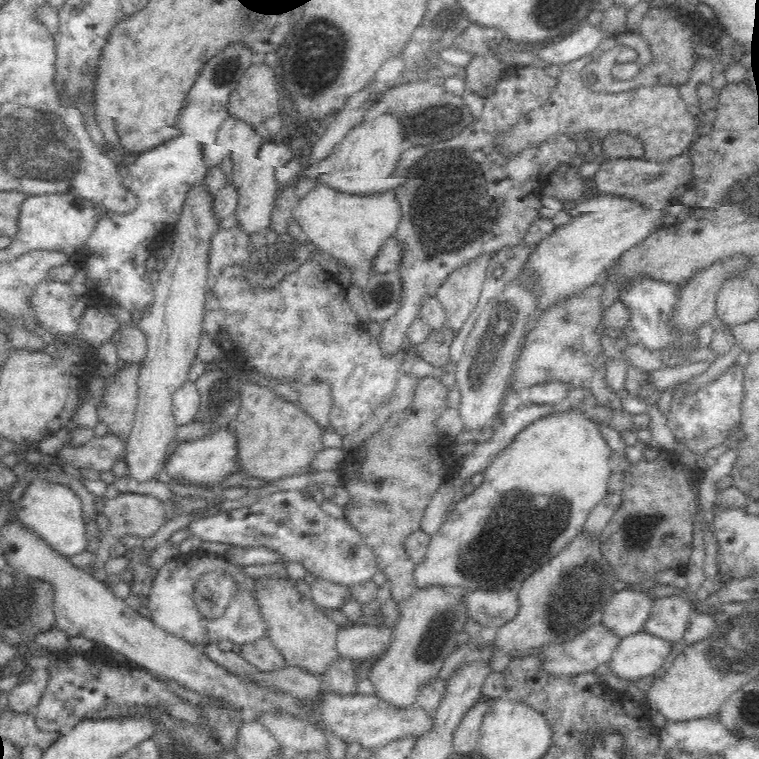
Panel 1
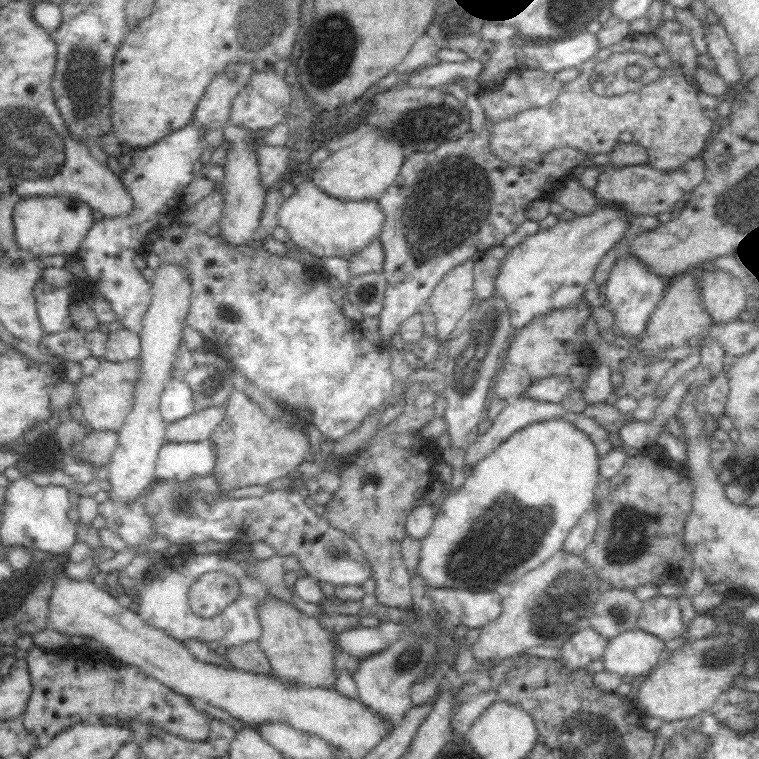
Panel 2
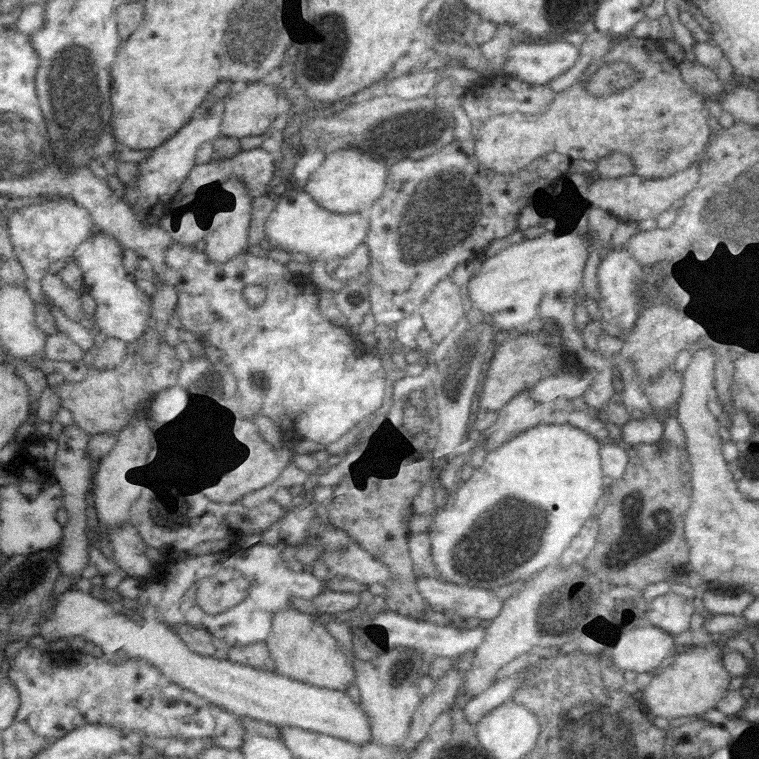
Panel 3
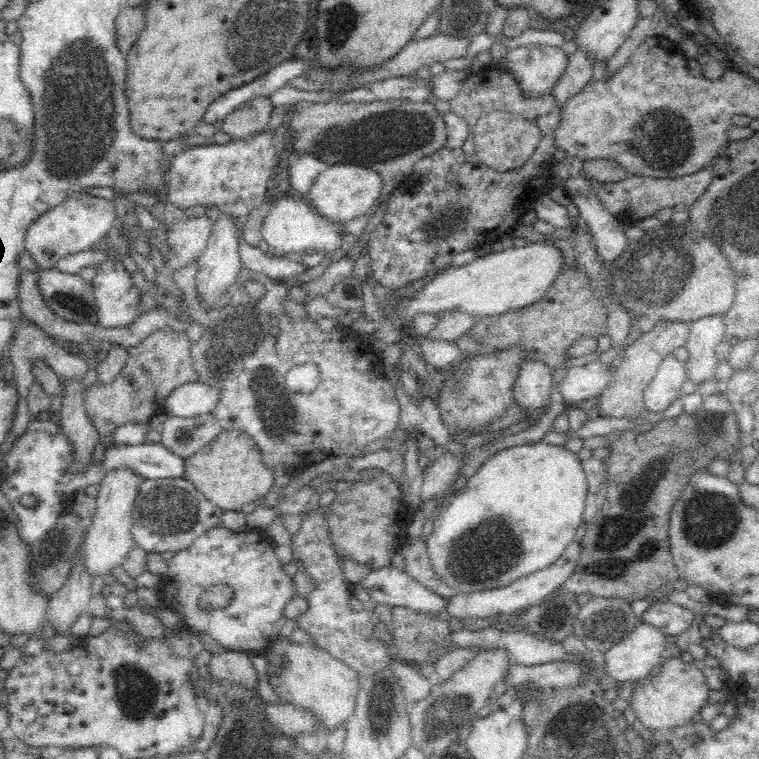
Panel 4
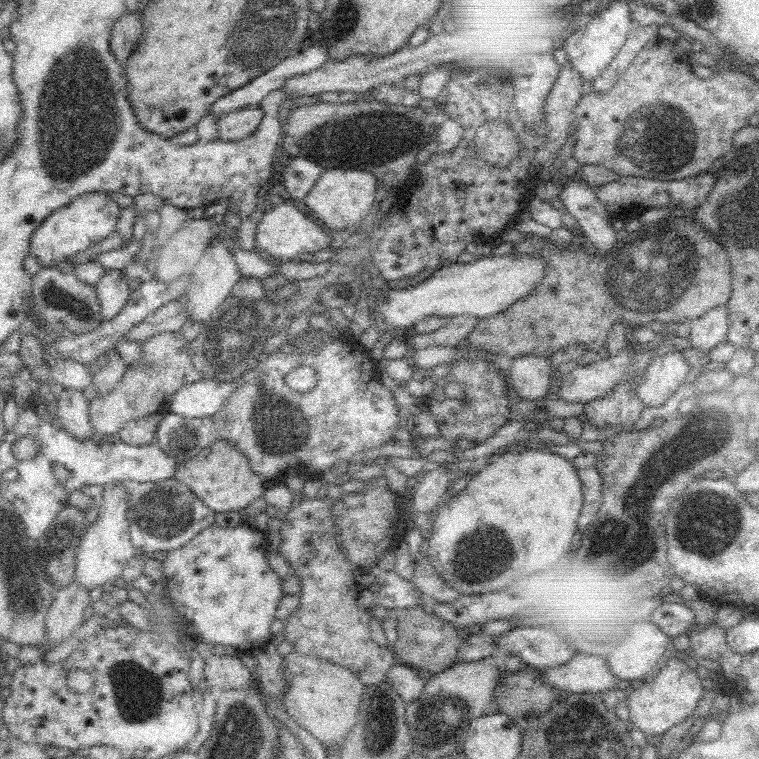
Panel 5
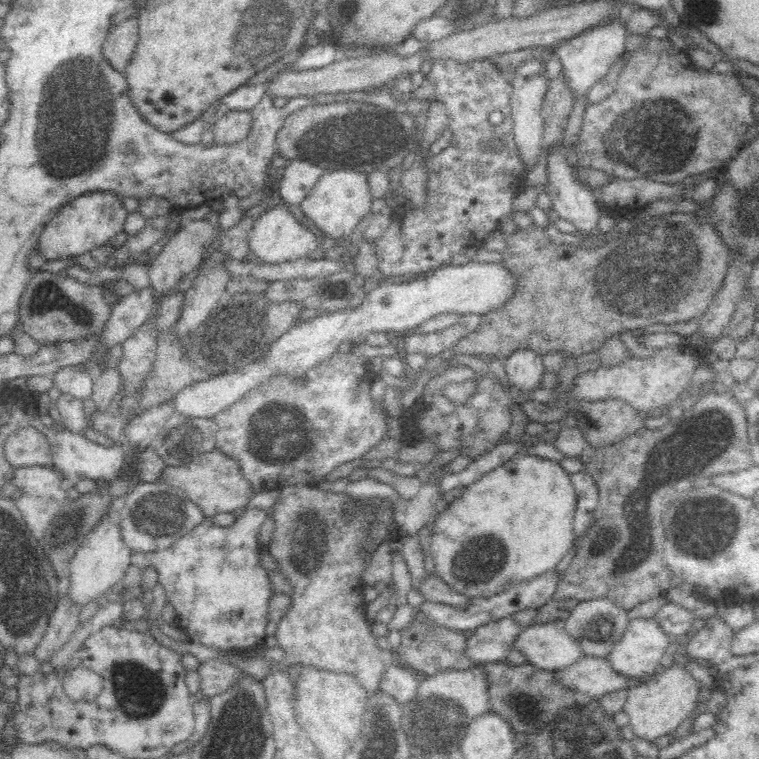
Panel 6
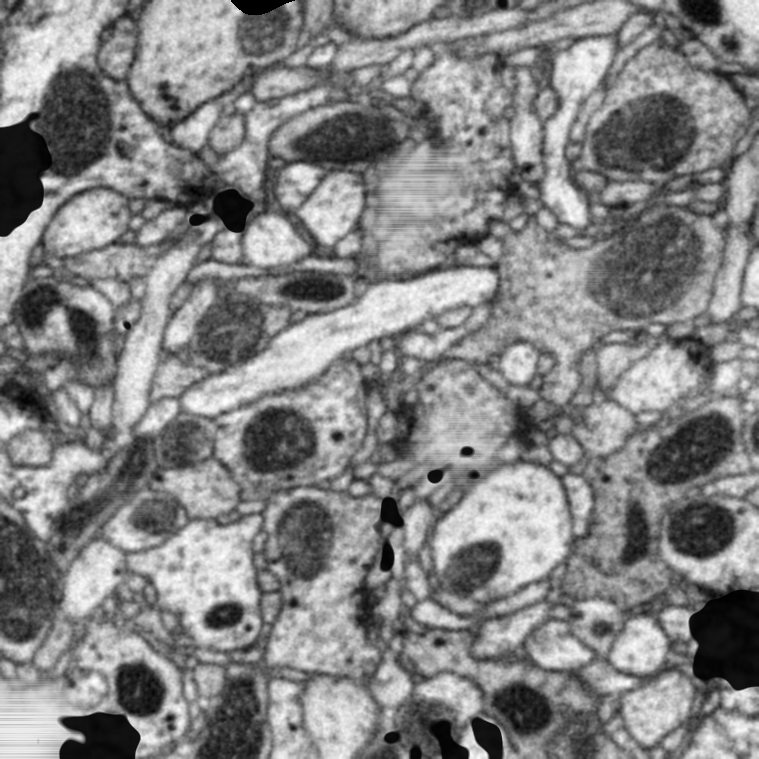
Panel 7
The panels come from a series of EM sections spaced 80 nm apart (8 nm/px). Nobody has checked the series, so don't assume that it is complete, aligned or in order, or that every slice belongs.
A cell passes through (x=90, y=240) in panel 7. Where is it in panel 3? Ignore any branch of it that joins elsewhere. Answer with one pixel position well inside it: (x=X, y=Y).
(x=49, y=231)

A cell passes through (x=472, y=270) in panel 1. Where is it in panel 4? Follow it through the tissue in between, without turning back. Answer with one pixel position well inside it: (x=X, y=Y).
(x=452, y=326)

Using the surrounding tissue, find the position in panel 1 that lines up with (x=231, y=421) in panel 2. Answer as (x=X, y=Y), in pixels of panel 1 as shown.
(x=240, y=422)

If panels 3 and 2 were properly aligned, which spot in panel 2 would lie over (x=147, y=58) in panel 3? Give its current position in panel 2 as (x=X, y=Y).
(x=154, y=54)

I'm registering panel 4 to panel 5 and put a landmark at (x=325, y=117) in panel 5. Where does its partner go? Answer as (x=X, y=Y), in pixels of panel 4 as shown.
(x=325, y=117)

